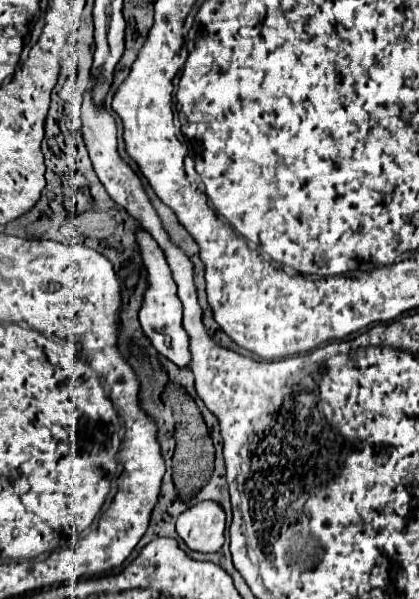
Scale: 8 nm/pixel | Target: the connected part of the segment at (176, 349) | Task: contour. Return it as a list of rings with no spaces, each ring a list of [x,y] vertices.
[[[138,229],[138,243],[142,251],[144,265],[148,269],[148,289],[144,293],[144,305],[140,309],[140,325],[144,335],[152,341],[154,349],[176,363],[178,367],[188,367],[190,365],[190,349],[188,349],[188,333],[182,327],[182,307],[180,299],[176,299],[176,283],[172,279],[172,273],[166,265],[166,259],[160,251],[160,247],[154,243],[146,231]]]

